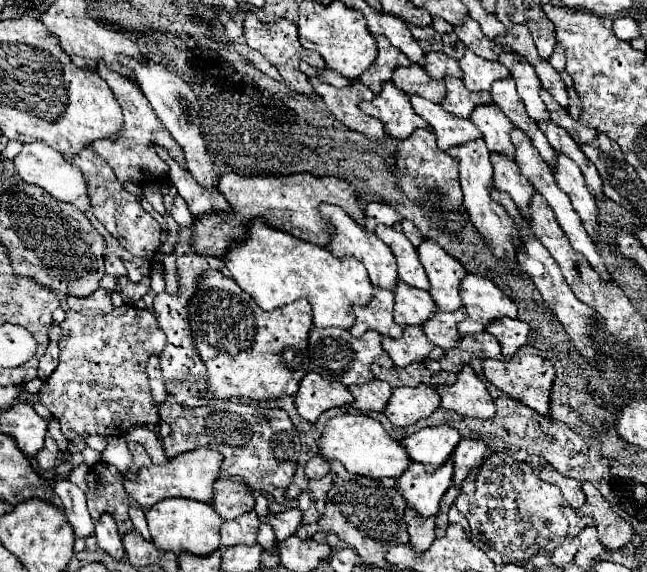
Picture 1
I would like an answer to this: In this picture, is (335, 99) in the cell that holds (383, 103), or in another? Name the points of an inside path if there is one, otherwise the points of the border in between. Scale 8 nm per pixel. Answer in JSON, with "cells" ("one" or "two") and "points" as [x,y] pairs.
{"cells":"two","points":[[375,95],[374,100],[363,101],[359,107],[366,114],[372,116],[372,118],[380,120],[388,131],[389,137]]}

